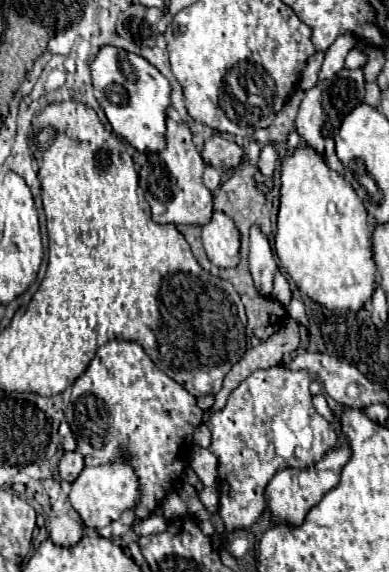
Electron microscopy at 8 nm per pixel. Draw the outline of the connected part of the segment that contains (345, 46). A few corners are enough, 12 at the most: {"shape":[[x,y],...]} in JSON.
{"shape":[[343,35],[327,49],[321,81],[343,69],[347,53],[357,43]]}

